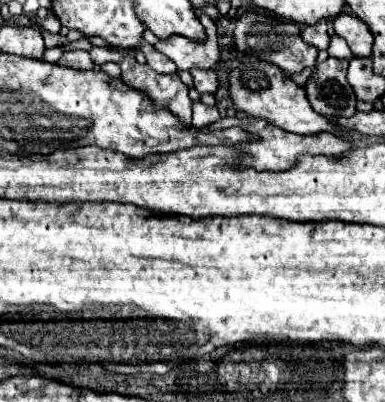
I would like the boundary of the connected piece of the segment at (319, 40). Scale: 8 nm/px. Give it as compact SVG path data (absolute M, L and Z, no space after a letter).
M320 21L316 25L308 25L308 27L302 27L300 29L300 37L308 43L308 45L314 45L318 49L326 49L328 43L330 43L330 37L326 33L326 23Z

